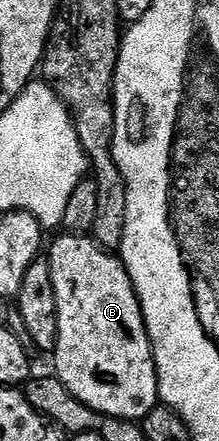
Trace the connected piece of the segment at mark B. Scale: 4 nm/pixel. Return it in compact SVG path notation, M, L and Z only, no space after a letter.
M62 235L49 244L53 290L57 294L59 311L59 337L53 353L57 378L78 400L85 402L85 406L101 414L115 416L118 420L146 421L160 403L159 375L155 369L155 349L151 347L139 296L127 268L114 251L102 248L90 235Z

